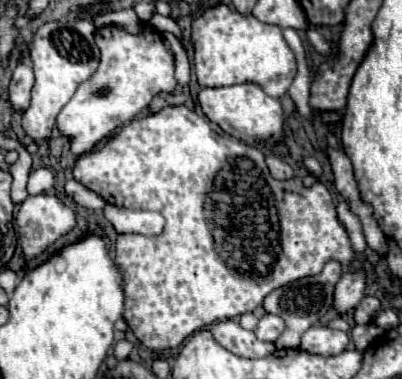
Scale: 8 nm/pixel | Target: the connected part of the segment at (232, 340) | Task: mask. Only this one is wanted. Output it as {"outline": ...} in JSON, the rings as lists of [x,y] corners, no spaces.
{"outline":[[[224,320],[218,322],[210,328],[212,336],[232,354],[244,356],[244,358],[264,358],[270,356],[276,346],[274,342],[262,342],[258,340],[250,330],[244,330],[238,322],[234,320]]]}

